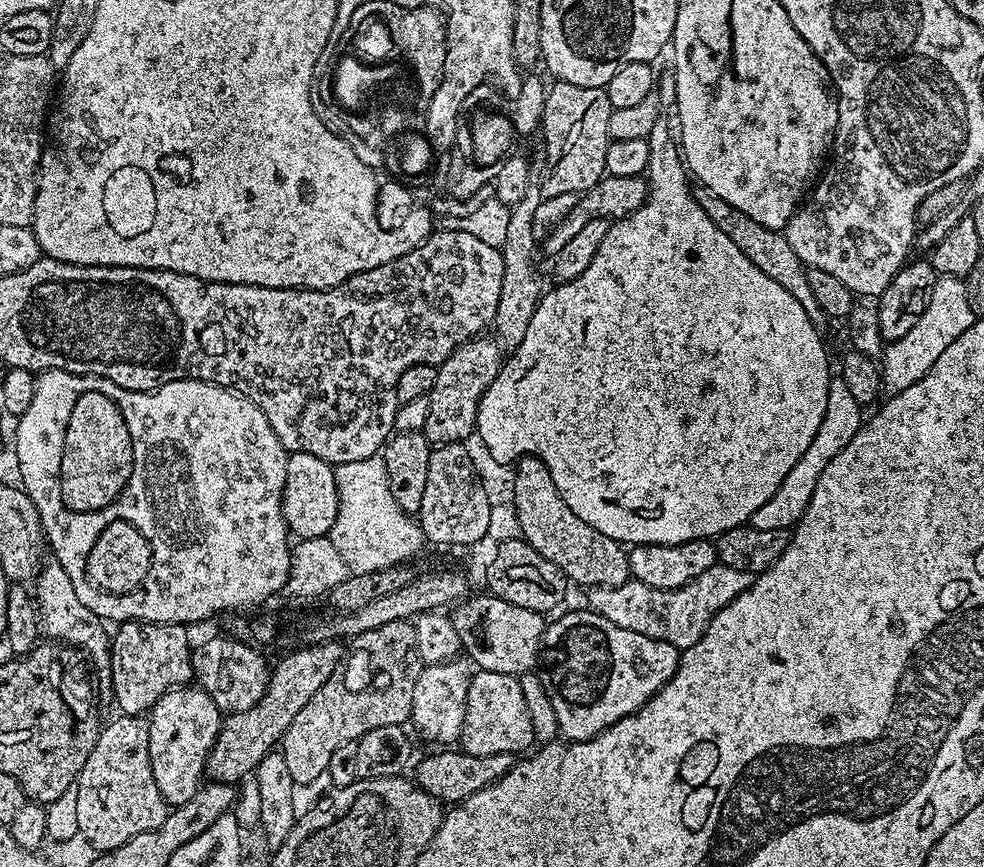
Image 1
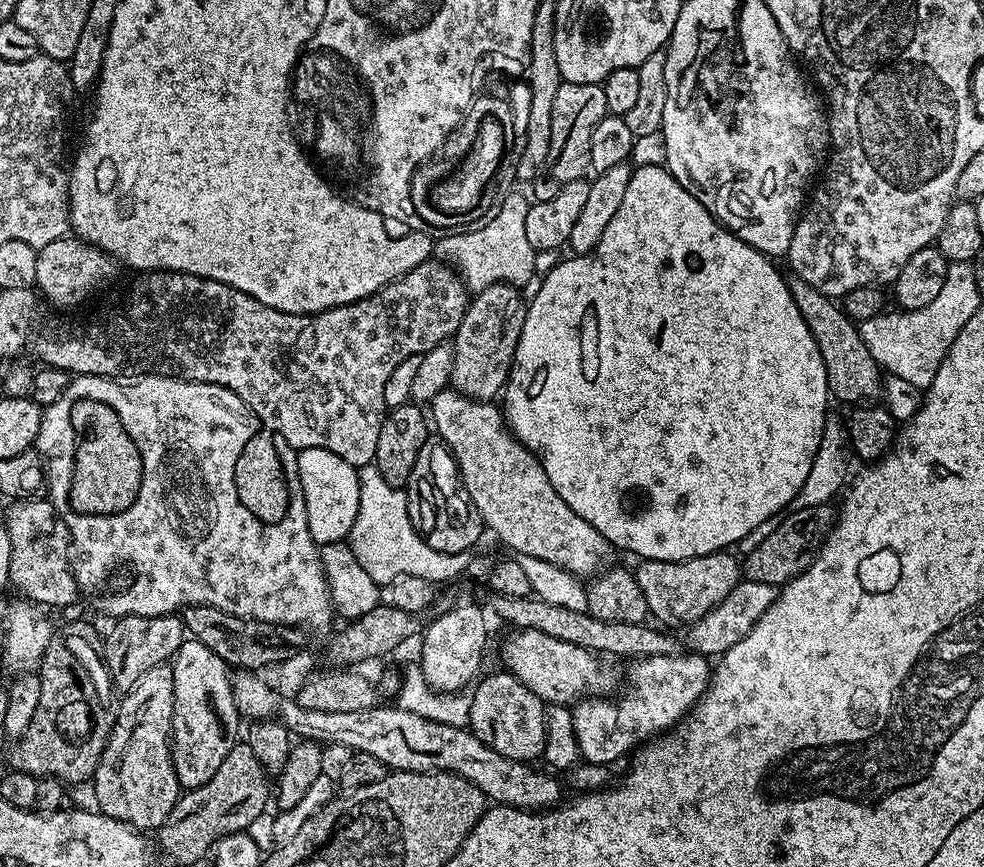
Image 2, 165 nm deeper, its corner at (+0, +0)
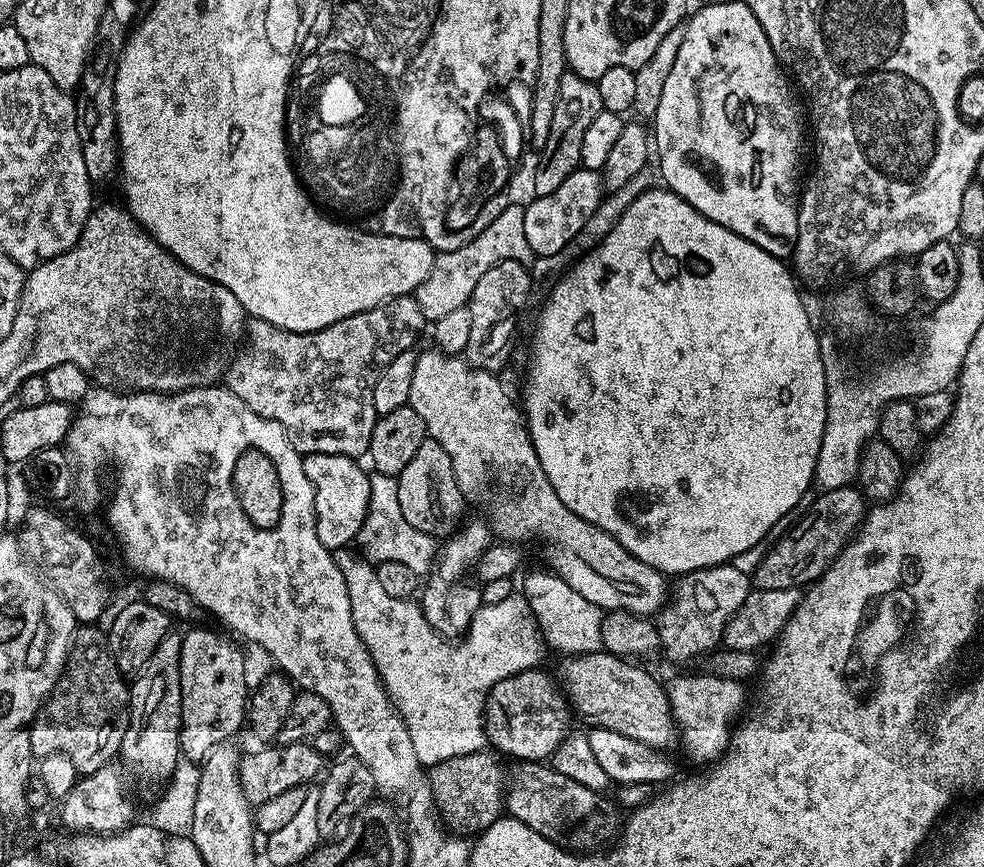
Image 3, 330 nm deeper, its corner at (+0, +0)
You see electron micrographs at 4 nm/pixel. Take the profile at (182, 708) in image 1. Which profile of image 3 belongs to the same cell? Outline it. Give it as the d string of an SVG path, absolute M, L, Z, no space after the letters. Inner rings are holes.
M192 628L183 633L180 651L182 718L179 751L195 762L203 761L214 745L227 741L231 737L228 735L246 720L250 683L244 677L244 656L235 644L237 641L231 635L220 632L212 628Z

